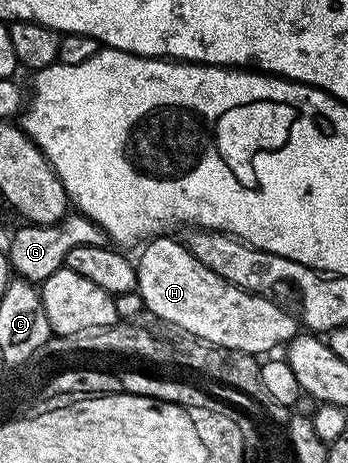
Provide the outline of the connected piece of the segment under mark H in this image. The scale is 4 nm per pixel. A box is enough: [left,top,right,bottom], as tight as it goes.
[135,235,299,355]

